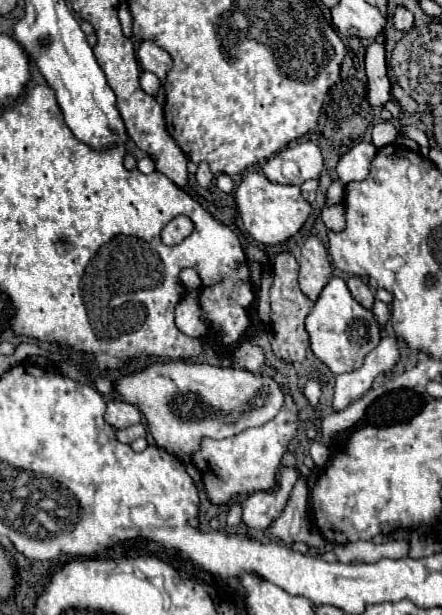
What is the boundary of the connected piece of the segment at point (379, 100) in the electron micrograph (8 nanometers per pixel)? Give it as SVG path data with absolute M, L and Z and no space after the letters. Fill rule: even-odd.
M371 44L365 54L365 72L367 72L367 100L373 108L385 106L391 100L391 82L387 76L385 48L383 44Z

